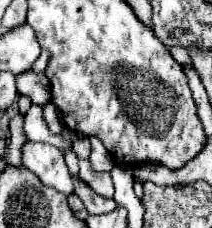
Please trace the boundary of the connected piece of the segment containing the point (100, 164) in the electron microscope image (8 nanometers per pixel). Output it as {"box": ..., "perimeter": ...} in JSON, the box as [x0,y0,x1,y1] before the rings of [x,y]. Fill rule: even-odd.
{"box":[90,136,112,172],"perimeter":[[[92,136],[90,138],[90,144],[92,144],[92,154],[90,154],[90,162],[94,166],[94,170],[102,170],[102,172],[110,172],[112,170],[112,164],[110,164],[110,154],[108,150],[104,150],[100,138]]]}

